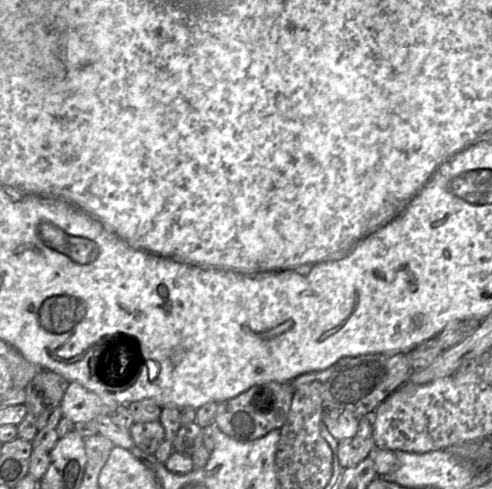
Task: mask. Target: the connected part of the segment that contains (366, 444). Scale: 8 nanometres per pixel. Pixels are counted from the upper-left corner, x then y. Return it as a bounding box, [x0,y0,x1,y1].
[338,416,376,469]

